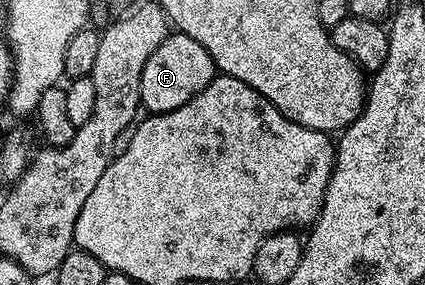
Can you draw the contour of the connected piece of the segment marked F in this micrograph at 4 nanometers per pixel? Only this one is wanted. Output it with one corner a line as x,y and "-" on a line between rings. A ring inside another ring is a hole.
170,32
165,35
163,44
151,52
147,64
143,64
143,76
141,77
141,104
149,114
162,114
171,112
191,96
203,92
207,84
215,76
215,67
207,48
199,44
199,40
191,40
191,36
180,32

